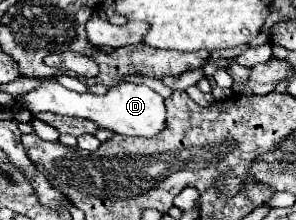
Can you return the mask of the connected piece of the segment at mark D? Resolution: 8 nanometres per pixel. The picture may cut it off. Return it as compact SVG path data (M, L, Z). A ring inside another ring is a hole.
M40 79L38 87L26 93L24 107L32 113L50 111L66 117L80 117L94 121L102 129L110 129L120 135L140 135L140 137L154 137L164 129L166 123L166 107L164 99L146 85L134 83L118 83L108 89L106 95L92 95L92 93L74 93L64 89L60 83L50 79Z

